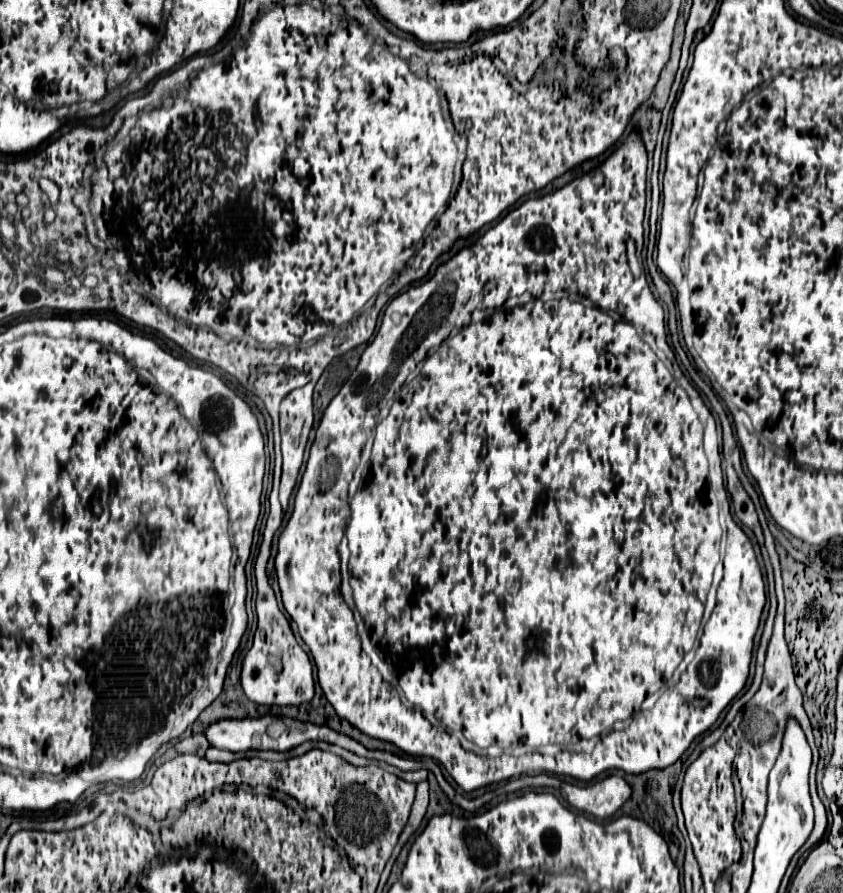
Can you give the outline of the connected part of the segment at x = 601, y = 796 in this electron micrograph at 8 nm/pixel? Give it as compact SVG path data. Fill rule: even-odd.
M610 774L590 786L574 786L568 782L560 784L560 794L570 806L588 812L598 820L608 819L630 798L632 788L622 776Z

